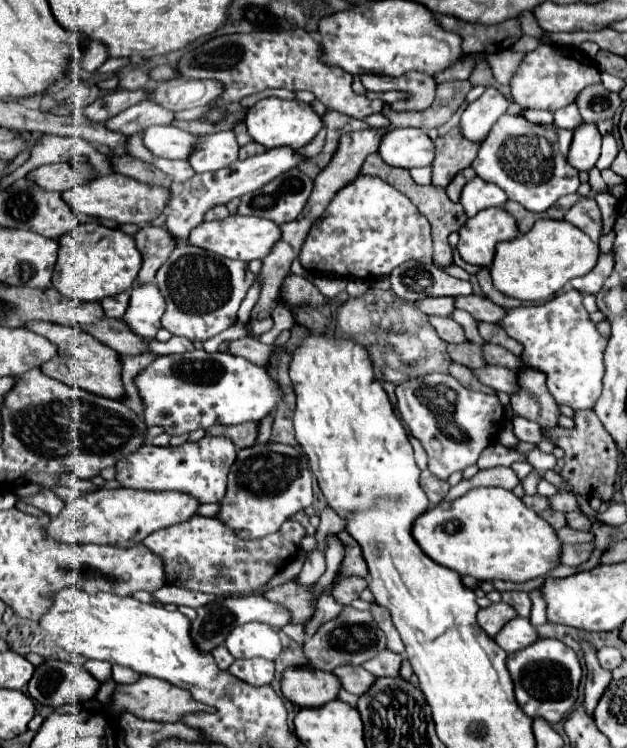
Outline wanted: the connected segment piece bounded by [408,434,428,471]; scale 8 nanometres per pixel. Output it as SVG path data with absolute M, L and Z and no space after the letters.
M411 434L408 435L408 439L414 450L414 458L415 458L416 464L418 465L421 471L426 470L428 468L428 459L422 444Z

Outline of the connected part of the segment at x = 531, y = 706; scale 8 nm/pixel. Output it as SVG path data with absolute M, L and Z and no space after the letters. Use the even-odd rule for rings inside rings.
M538 639L526 649L510 653L506 659L506 667L514 679L516 701L526 715L544 717L548 723L554 725L574 709L582 669L576 653L570 647L566 647L562 641Z

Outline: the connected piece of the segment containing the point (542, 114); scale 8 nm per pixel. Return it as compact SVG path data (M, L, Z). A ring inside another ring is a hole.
M528 109L524 113L524 117L532 123L552 123L552 113L550 111L534 111L534 109Z

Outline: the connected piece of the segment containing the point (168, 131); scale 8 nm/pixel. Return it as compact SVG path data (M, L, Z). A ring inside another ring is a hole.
M154 125L144 129L142 143L154 157L166 159L188 159L194 149L194 135L176 129L172 125Z

